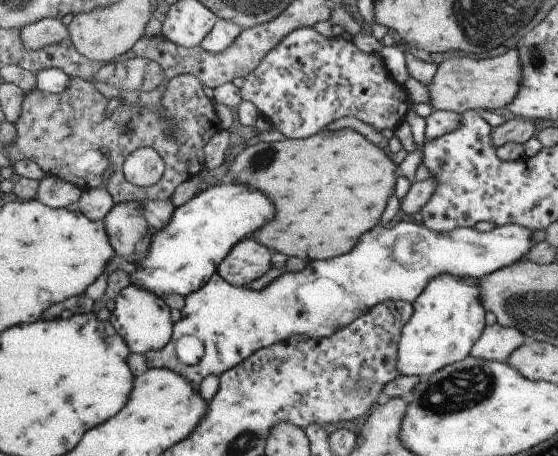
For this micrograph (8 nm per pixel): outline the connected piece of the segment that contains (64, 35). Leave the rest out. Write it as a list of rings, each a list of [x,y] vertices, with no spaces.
[[[44,18],[21,29],[21,37],[29,50],[41,50],[71,39],[69,26],[60,18]]]

